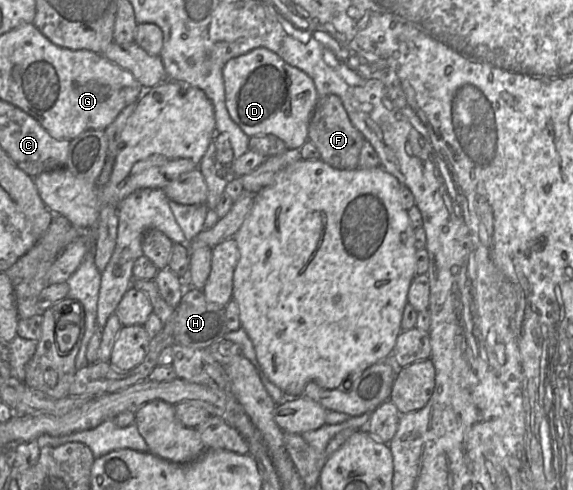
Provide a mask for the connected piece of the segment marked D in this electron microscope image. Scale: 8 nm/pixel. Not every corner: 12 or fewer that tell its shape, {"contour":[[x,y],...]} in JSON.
{"contour":[[264,47],[230,59],[226,108],[249,137],[308,141],[314,81]]}

